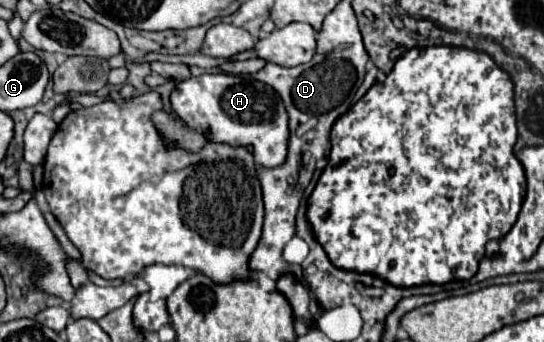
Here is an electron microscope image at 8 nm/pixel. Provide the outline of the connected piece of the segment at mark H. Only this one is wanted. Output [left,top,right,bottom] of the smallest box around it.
[170,73,288,167]

